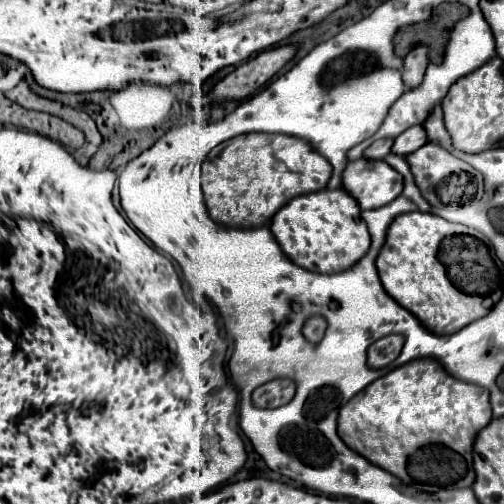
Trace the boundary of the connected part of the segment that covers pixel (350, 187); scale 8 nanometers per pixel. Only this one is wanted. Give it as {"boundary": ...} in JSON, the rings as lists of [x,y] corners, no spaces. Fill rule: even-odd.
{"boundary":[[[357,159],[343,171],[343,187],[361,209],[377,209],[391,203],[403,191],[403,177],[385,161]]]}

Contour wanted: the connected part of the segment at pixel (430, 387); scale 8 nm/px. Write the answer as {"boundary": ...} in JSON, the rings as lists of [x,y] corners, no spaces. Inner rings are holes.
{"boundary":[[[417,359],[409,361],[387,375],[379,377],[371,383],[371,387],[365,387],[361,393],[357,393],[339,413],[339,437],[369,459],[373,465],[379,465],[381,469],[393,473],[403,483],[435,493],[441,489],[459,489],[459,487],[471,487],[475,481],[473,471],[473,443],[475,435],[491,423],[491,403],[489,403],[489,391],[455,379],[449,375],[441,363],[435,359]]]}

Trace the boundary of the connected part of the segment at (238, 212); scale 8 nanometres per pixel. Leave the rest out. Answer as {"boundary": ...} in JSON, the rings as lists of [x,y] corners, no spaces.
{"boundary":[[[245,133],[229,139],[227,143],[219,143],[215,149],[209,151],[207,163],[213,167],[201,167],[201,187],[205,195],[205,203],[213,221],[223,223],[227,227],[261,227],[263,223],[271,221],[273,215],[289,203],[293,197],[303,193],[313,193],[325,189],[331,177],[331,163],[323,155],[319,155],[307,141],[299,137],[289,137],[281,133]]]}

